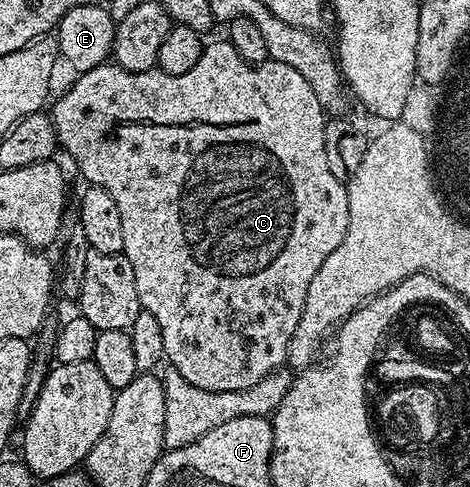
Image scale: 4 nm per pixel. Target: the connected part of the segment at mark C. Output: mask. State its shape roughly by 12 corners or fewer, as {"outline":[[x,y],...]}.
{"outline":[[288,64],[90,68],[56,140],[167,365],[285,365],[350,220]]}

